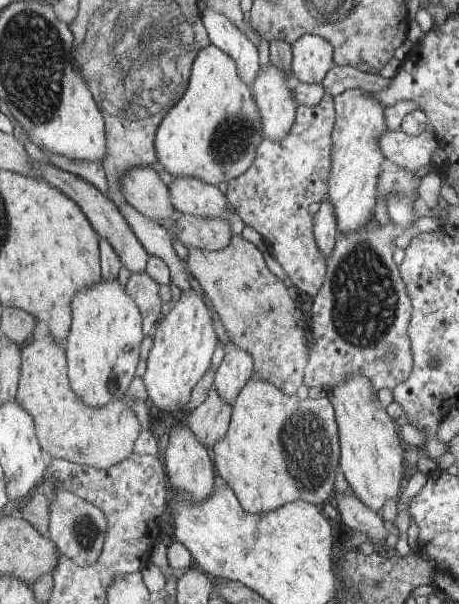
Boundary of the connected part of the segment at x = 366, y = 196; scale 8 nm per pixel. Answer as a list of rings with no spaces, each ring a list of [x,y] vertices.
[[[352,88],[335,97],[335,106],[338,111],[337,122],[333,135],[333,168],[329,180],[327,199],[335,207],[335,214],[339,225],[339,233],[347,234],[366,227],[374,215],[379,195],[379,177],[388,163],[383,149],[381,138],[387,133],[387,107],[374,94],[362,88]]]

